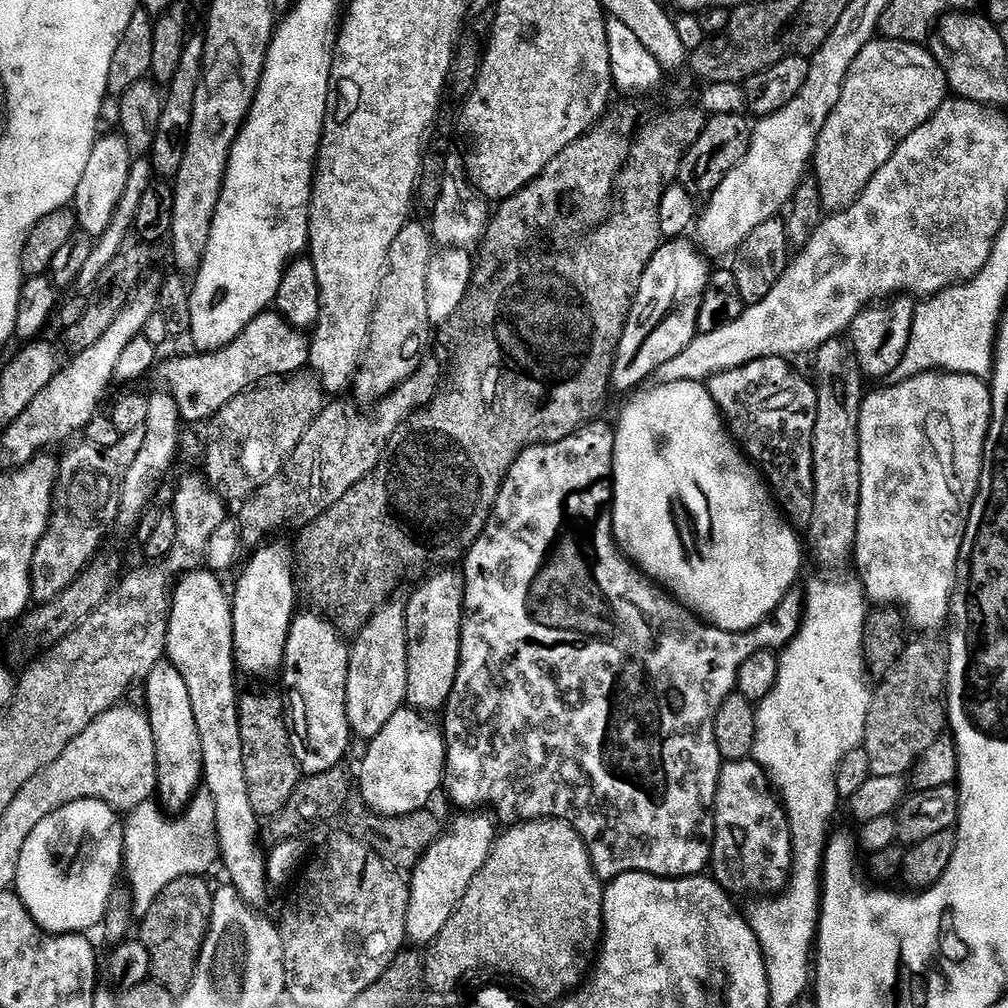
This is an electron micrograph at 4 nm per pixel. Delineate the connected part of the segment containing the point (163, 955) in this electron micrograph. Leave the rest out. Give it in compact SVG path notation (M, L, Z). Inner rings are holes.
M201 876L178 877L158 894L147 913L139 921L139 935L147 941L148 953L152 959L152 976L157 984L166 986L174 997L181 997L187 991L200 962L203 937L208 935L212 921L213 889L208 889L207 879Z

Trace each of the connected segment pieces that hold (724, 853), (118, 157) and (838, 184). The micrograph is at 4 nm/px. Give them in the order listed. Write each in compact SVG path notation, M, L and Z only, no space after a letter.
M755 759L730 760L721 763L716 787L714 822L716 833L712 839L710 872L725 892L739 898L739 896L756 896L759 892L780 894L787 889L794 871L792 821L788 817L787 807L782 803L777 789L770 783L768 773L756 763Z
M101 135L90 150L90 162L86 162L86 170L82 174L82 182L78 182L78 190L74 201L74 211L79 231L88 238L99 238L110 226L118 206L122 202L122 194L126 190L126 182L130 178L130 170L134 163L132 151L123 135Z
M883 38L870 41L862 50L862 54L854 58L846 74L838 106L834 106L830 118L826 118L826 126L822 126L816 143L814 179L820 190L823 211L828 214L843 214L866 190L875 172L885 166L887 160L894 154L895 148L914 133L914 130L918 130L927 122L949 96L947 74L924 44Z

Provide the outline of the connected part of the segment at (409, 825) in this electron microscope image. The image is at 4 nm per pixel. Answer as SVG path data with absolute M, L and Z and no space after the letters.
M352 798L349 799L346 809L347 816L347 830L397 870L415 868L426 854L426 850L442 834L440 820L432 813L432 810L411 812L405 816L381 816L379 812L373 812L363 800Z

